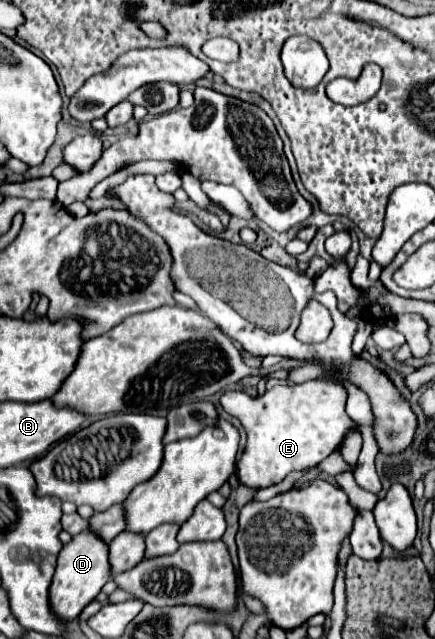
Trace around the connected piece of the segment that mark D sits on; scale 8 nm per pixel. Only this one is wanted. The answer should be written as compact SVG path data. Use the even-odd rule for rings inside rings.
M83 531L75 535L71 543L67 543L61 549L57 559L57 569L49 587L49 601L53 613L65 623L79 619L81 611L97 597L97 593L109 581L109 577L111 577L111 567L107 559L107 543L103 543L91 531Z

